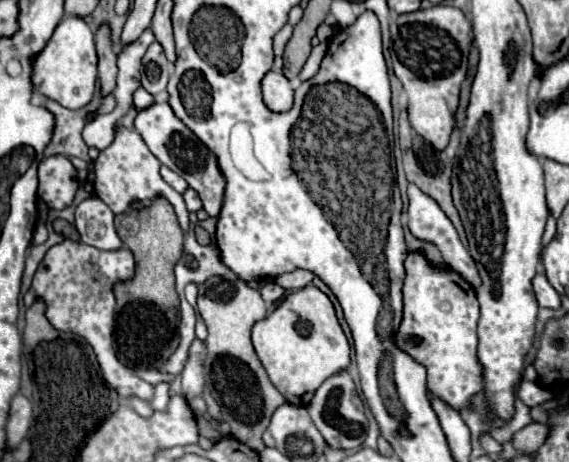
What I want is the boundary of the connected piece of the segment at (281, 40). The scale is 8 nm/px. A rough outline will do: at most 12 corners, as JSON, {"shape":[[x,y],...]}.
{"shape":[[289,23],[275,35],[273,49],[277,57],[283,55],[287,41],[293,35]]}

